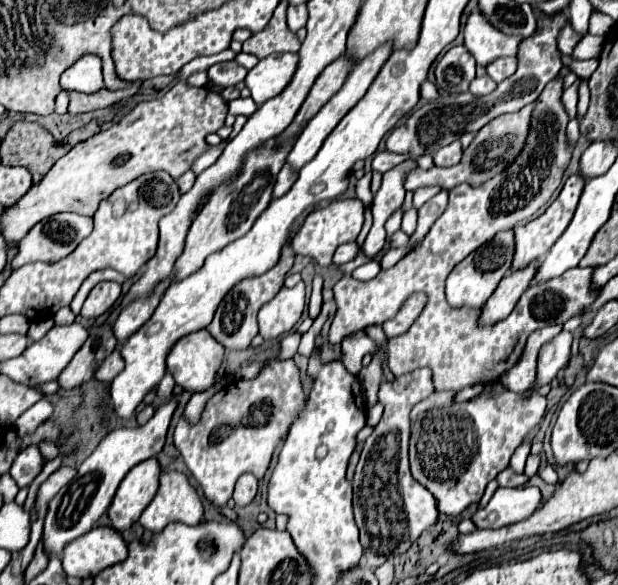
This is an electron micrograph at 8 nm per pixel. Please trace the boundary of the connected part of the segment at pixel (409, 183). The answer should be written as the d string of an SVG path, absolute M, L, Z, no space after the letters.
M534 103L526 105L524 109L520 109L518 113L506 113L506 115L500 115L496 119L492 119L488 125L484 125L474 141L464 149L464 155L462 155L462 161L458 165L452 165L452 167L430 167L430 169L412 169L406 179L404 179L404 189L406 191L414 191L418 187L424 187L424 185L438 185L442 189L452 189L460 183L468 183L468 185L482 185L486 183L490 177L494 177L496 173L504 171L512 161L514 157L520 153L520 149L524 147L524 141L528 137L528 129L530 129L530 113L534 109Z

